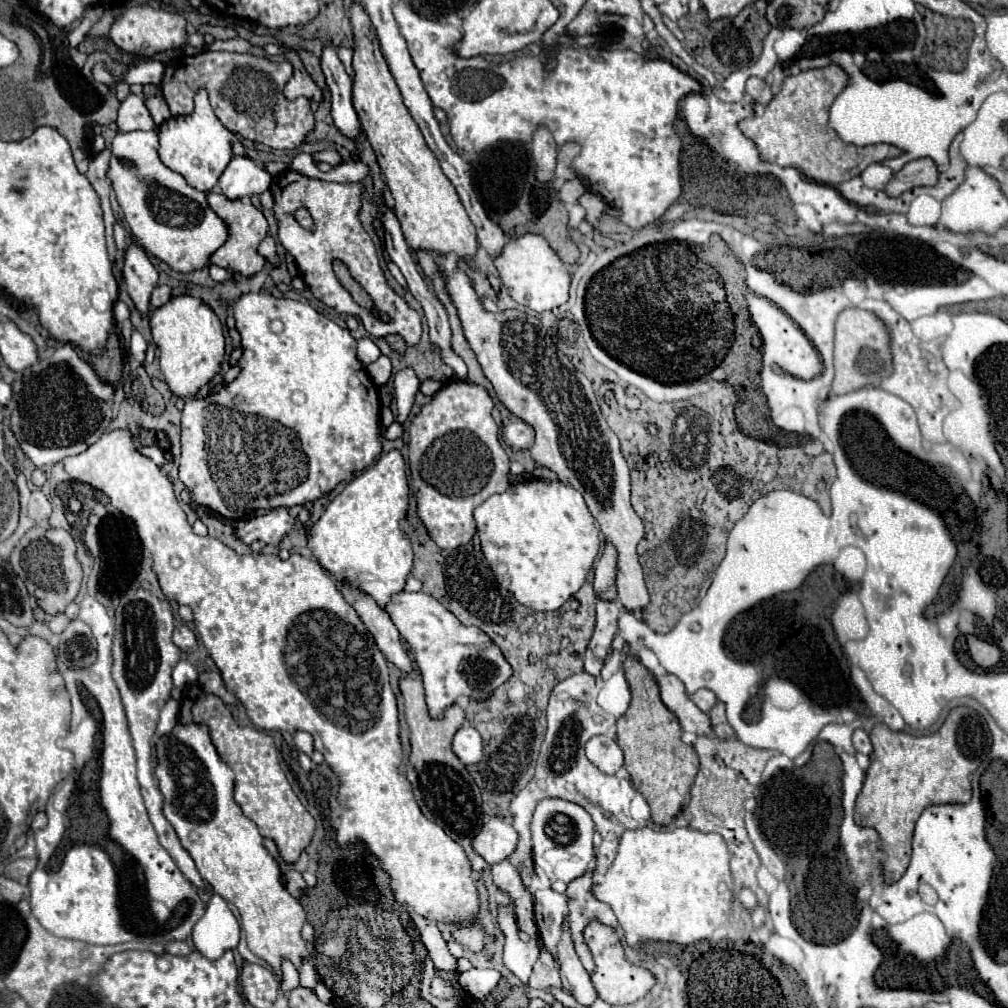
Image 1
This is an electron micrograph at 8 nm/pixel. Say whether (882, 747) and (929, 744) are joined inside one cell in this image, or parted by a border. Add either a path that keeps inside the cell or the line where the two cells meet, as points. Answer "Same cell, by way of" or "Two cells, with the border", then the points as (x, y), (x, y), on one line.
Same cell, by way of (886, 737)

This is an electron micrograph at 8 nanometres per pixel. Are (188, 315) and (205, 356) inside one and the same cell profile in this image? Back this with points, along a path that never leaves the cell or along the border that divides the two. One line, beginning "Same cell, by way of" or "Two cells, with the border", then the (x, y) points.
Same cell, by way of (197, 336)

